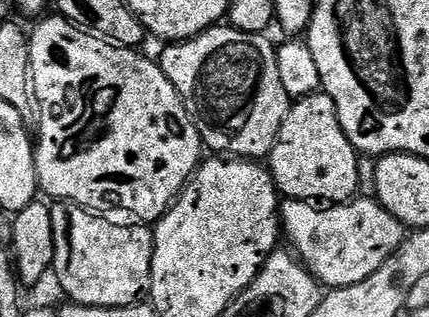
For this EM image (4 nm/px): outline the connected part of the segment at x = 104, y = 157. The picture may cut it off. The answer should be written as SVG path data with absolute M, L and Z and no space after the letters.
M45 16L41 22L29 34L29 72L31 75L31 94L35 99L36 109L39 111L39 121L35 126L35 157L37 159L37 185L40 193L50 194L53 200L73 202L77 206L83 206L86 210L105 212L108 206L118 206L129 214L134 214L136 221L141 224L156 223L158 218L165 215L166 210L177 200L177 195L185 189L186 182L193 177L193 171L202 161L203 143L201 133L193 123L192 116L187 112L179 92L167 80L167 76L161 70L156 61L153 62L143 55L137 54L136 49L116 45L80 26L68 18Z

